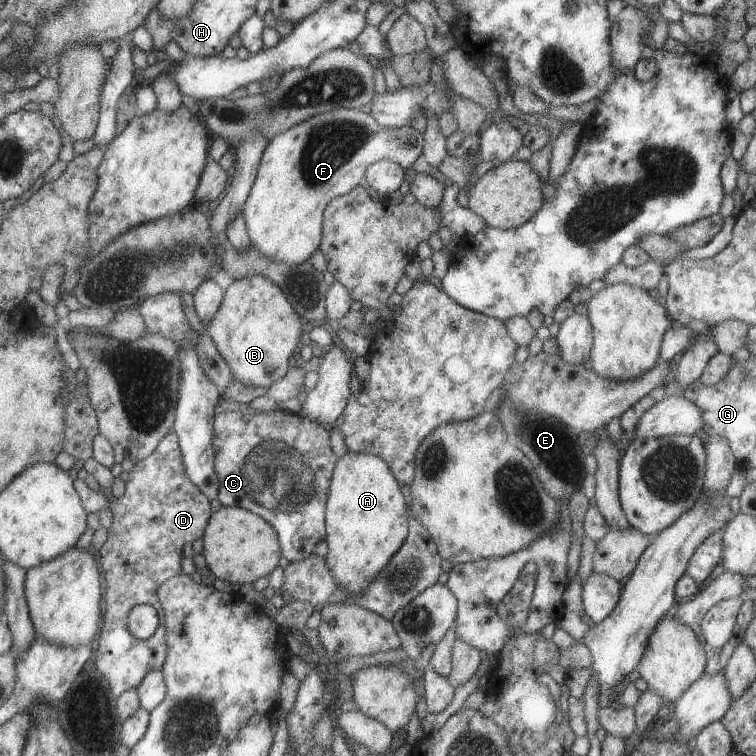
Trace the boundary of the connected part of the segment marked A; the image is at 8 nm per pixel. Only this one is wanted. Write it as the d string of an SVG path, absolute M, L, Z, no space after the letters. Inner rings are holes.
M348 451L337 460L325 514L328 544L325 560L333 581L344 592L354 596L366 592L408 537L412 517L401 486L378 456Z

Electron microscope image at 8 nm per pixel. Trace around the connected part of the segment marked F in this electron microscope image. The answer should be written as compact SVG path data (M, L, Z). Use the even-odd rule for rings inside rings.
M340 108L318 114L274 136L264 150L258 175L243 208L251 245L270 260L298 266L314 254L322 242L323 215L328 202L351 192L364 180L366 170L378 160L389 159L404 170L423 154L424 136L411 127L384 128L360 109Z

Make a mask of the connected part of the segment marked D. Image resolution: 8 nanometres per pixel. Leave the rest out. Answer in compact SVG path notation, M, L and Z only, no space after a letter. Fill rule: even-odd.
M172 431L164 436L158 448L153 454L144 460L137 460L130 474L130 480L126 482L126 492L122 497L111 496L108 509L114 515L114 523L109 529L108 540L100 548L99 569L106 580L106 610L102 620L102 632L98 638L98 650L96 650L96 667L104 679L108 681L114 696L124 694L126 690L137 689L148 672L160 671L165 664L168 644L166 642L166 628L164 624L164 612L162 604L157 596L157 589L162 582L170 578L180 576L183 573L183 547L186 543L193 543L203 538L206 528L212 517L211 500L192 484L184 470L179 438ZM136 605L150 605L158 612L160 623L156 632L148 640L138 640L128 630L128 617Z

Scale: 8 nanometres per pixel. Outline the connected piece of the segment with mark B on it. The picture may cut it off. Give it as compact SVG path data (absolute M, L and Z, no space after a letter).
M261 275L242 278L225 284L225 296L214 320L204 326L195 310L194 296L190 292L180 292L183 312L190 320L189 325L199 334L208 332L216 349L226 360L234 381L250 388L269 388L288 373L289 358L298 343L306 339L302 330L301 317L282 290L270 278Z

